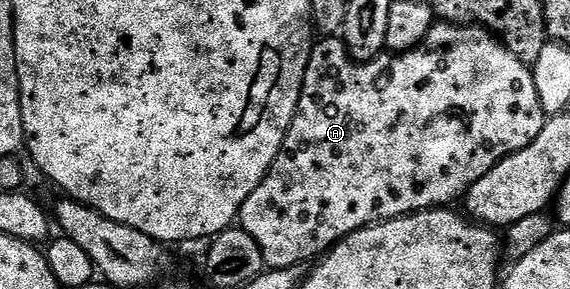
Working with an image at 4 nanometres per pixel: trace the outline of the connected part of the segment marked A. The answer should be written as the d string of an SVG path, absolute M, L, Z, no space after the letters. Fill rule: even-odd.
M439 21L431 26L428 36L416 50L401 52L383 52L370 62L356 62L346 53L341 37L326 36L323 42L315 41L310 48L310 59L302 77L302 91L298 107L294 113L292 124L284 136L284 144L264 176L264 180L244 200L242 210L237 216L241 229L256 240L262 253L263 263L271 270L300 266L309 263L309 258L317 259L325 255L330 247L348 237L350 234L363 230L375 222L387 222L393 218L405 218L408 214L418 214L421 210L436 210L449 207L454 201L461 199L477 178L484 176L507 154L520 152L544 128L548 115L536 96L534 71L527 63L520 61L506 46L498 41L485 26L473 24L451 24Z

